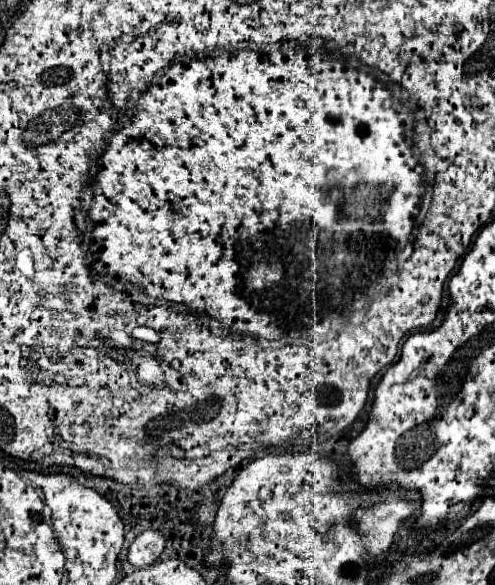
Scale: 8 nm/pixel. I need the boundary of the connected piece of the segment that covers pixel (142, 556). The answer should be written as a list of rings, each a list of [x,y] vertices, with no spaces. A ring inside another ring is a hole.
[[[156,530],[142,532],[128,550],[128,562],[136,568],[144,568],[156,562],[156,558],[164,550],[164,538]]]

